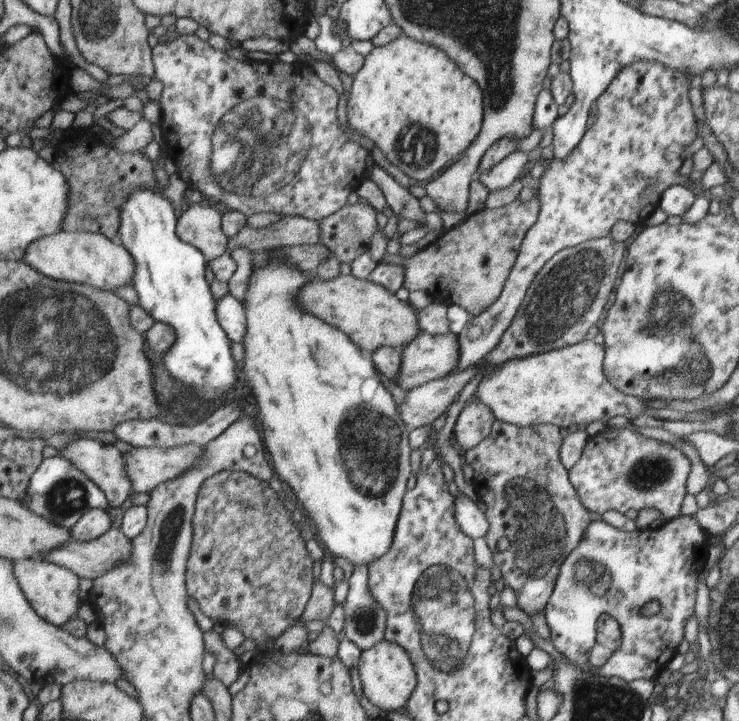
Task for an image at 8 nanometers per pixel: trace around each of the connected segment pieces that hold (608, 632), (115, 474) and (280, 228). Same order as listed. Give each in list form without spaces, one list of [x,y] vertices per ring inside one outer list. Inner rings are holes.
[[[602,615],[597,620],[597,636],[588,656],[591,666],[603,667],[621,646],[621,642],[621,626],[618,621],[609,615]]]
[[[81,439],[71,442],[61,451],[61,454],[65,455],[79,470],[85,472],[92,481],[95,481],[99,488],[104,490],[111,507],[119,508],[129,498],[134,484],[126,467],[126,456],[117,446],[105,444],[98,439]]]
[[[284,215],[274,224],[260,229],[252,229],[245,225],[235,236],[227,239],[227,253],[235,248],[247,248],[250,252],[279,249],[293,245],[315,245],[320,242],[320,221],[312,221],[299,215]]]

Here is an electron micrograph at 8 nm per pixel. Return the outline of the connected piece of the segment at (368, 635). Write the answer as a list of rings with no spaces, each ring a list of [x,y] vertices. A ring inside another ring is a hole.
[[[355,565],[348,579],[349,590],[343,602],[345,620],[344,638],[361,651],[371,648],[383,639],[385,611],[377,606],[366,587],[367,567]]]

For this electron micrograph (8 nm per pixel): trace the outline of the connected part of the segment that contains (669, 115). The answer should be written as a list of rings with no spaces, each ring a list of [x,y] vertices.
[[[639,61],[623,68],[616,78],[608,85],[595,104],[595,120],[586,128],[581,142],[562,161],[553,159],[539,179],[539,187],[535,190],[538,200],[539,224],[527,232],[527,240],[523,240],[523,248],[519,249],[519,260],[514,260],[515,268],[511,268],[511,276],[507,284],[503,283],[503,296],[486,308],[483,316],[475,315],[466,324],[465,330],[459,332],[459,364],[451,374],[465,370],[472,364],[478,363],[505,334],[506,328],[514,320],[522,300],[526,296],[527,287],[533,282],[538,272],[545,266],[555,253],[567,247],[585,243],[589,239],[607,237],[610,228],[617,221],[627,221],[634,225],[643,224],[645,218],[655,210],[659,202],[659,194],[675,185],[685,186],[695,197],[707,195],[704,188],[697,182],[681,176],[679,168],[683,162],[683,150],[693,142],[697,128],[689,108],[687,90],[688,78],[679,71],[665,68],[659,63]]]

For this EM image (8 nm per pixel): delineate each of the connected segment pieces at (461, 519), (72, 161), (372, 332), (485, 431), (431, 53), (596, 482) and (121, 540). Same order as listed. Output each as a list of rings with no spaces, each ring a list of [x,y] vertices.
[[[460,493],[454,498],[454,519],[459,529],[472,539],[481,538],[487,532],[488,522],[476,503]]]
[[[83,128],[81,131],[69,130],[69,136],[56,146],[52,164],[64,172],[70,182],[70,191],[72,192],[70,195],[70,214],[64,223],[64,228],[69,232],[103,233],[109,240],[119,241],[120,210],[126,203],[128,196],[139,187],[147,187],[157,191],[160,186],[155,184],[153,164],[143,152],[141,154],[121,153],[108,145],[103,145],[100,140],[88,135],[88,133],[90,133],[88,128]]]
[[[351,274],[339,275],[328,281],[314,276],[300,292],[301,309],[307,308],[307,312],[315,312],[319,320],[327,320],[327,324],[344,332],[355,345],[369,354],[379,347],[403,348],[421,333],[415,308],[373,281],[361,280]]]
[[[469,401],[459,412],[451,436],[463,450],[467,451],[490,434],[491,422],[493,413],[489,412],[487,405]]]
[[[400,36],[383,46],[373,47],[364,56],[361,68],[359,68],[352,78],[349,94],[345,97],[346,118],[353,132],[355,131],[371,140],[374,146],[377,146],[383,152],[389,163],[397,166],[403,174],[406,174],[408,178],[413,178],[413,180],[429,180],[435,172],[443,170],[449,162],[453,162],[471,144],[471,141],[477,136],[482,125],[483,99],[479,86],[471,80],[471,77],[464,74],[442,49],[438,49],[434,45],[426,45],[422,41],[416,41],[407,36]]]
[[[606,427],[588,437],[579,458],[570,468],[570,483],[581,498],[581,502],[589,512],[603,514],[606,510],[641,510],[641,508],[655,508],[665,521],[675,518],[679,514],[679,504],[685,496],[685,483],[689,474],[689,460],[671,444],[662,443],[655,439],[646,438],[633,428],[616,429]]]
[[[113,528],[109,529],[103,536],[92,541],[81,542],[71,540],[71,542],[65,544],[63,547],[59,547],[47,555],[42,555],[41,558],[45,558],[58,565],[63,565],[75,571],[75,574],[78,574],[81,578],[95,580],[95,578],[113,571],[114,568],[119,567],[121,564],[127,563],[133,556],[133,540],[120,529]]]

